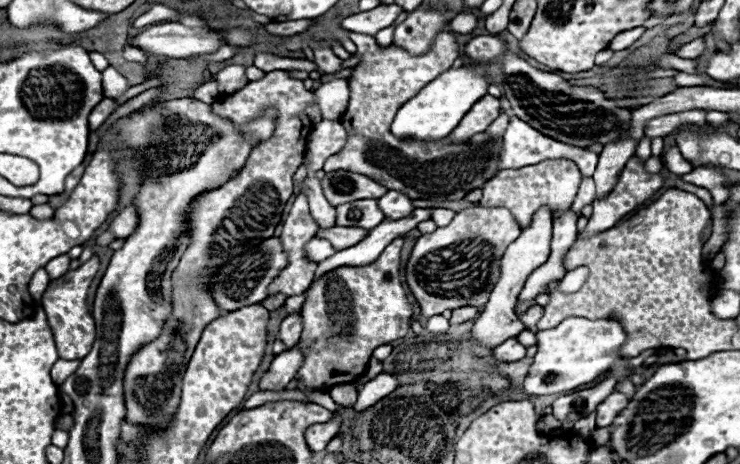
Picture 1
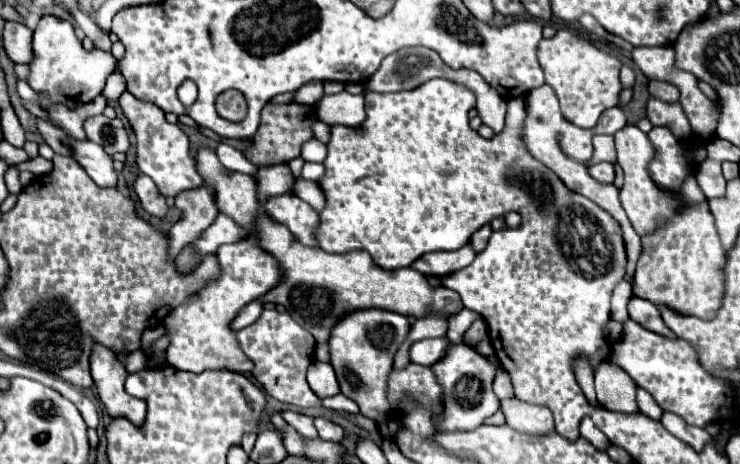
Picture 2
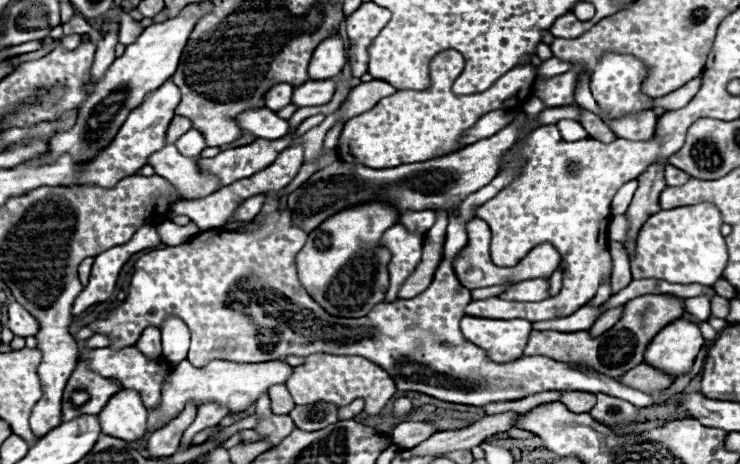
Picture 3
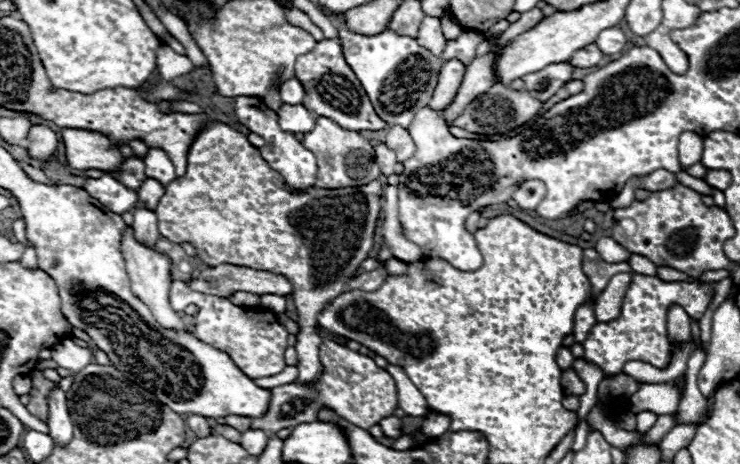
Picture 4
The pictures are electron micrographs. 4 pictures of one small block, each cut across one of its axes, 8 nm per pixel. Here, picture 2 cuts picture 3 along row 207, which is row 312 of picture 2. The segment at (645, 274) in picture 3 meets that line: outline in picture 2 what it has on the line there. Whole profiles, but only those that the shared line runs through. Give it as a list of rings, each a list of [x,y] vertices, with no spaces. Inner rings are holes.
[[[702,202],[698,206],[690,206],[682,210],[682,214],[678,214],[674,220],[668,220],[652,236],[642,238],[642,244],[644,244],[644,250],[638,260],[638,268],[634,276],[634,296],[642,296],[646,300],[652,300],[654,304],[668,304],[670,308],[682,314],[694,314],[706,320],[714,318],[724,294],[724,276],[722,276],[724,248],[720,244],[708,204]]]

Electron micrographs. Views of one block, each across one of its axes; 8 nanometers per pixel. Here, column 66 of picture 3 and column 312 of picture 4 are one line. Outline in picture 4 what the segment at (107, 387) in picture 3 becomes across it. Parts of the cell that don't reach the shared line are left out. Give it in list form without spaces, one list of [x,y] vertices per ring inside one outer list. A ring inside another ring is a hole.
[[[324,340],[320,344],[320,362],[323,372],[318,382],[314,384],[292,382],[292,384],[270,390],[272,400],[270,400],[270,408],[266,416],[254,418],[250,428],[262,428],[264,432],[294,428],[302,422],[314,422],[316,414],[323,407],[334,410],[338,416],[342,416],[350,424],[364,430],[370,430],[382,418],[394,416],[394,410],[398,408],[396,382],[384,368],[376,366],[376,362],[370,356],[354,352],[338,342]]]

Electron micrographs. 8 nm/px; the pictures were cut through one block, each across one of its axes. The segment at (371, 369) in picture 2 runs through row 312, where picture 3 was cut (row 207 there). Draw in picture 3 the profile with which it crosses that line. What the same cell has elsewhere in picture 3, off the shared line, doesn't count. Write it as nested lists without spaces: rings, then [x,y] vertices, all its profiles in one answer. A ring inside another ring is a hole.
[[[374,200],[374,204],[362,204],[362,208],[346,208],[346,212],[330,216],[330,220],[324,220],[324,224],[310,232],[304,248],[296,256],[296,268],[302,286],[328,314],[342,318],[362,318],[384,300],[386,288],[390,286],[388,262],[392,256],[390,250],[380,244],[380,238],[398,222],[398,218],[400,214],[396,208],[390,208],[390,204],[382,204],[382,200]]]

